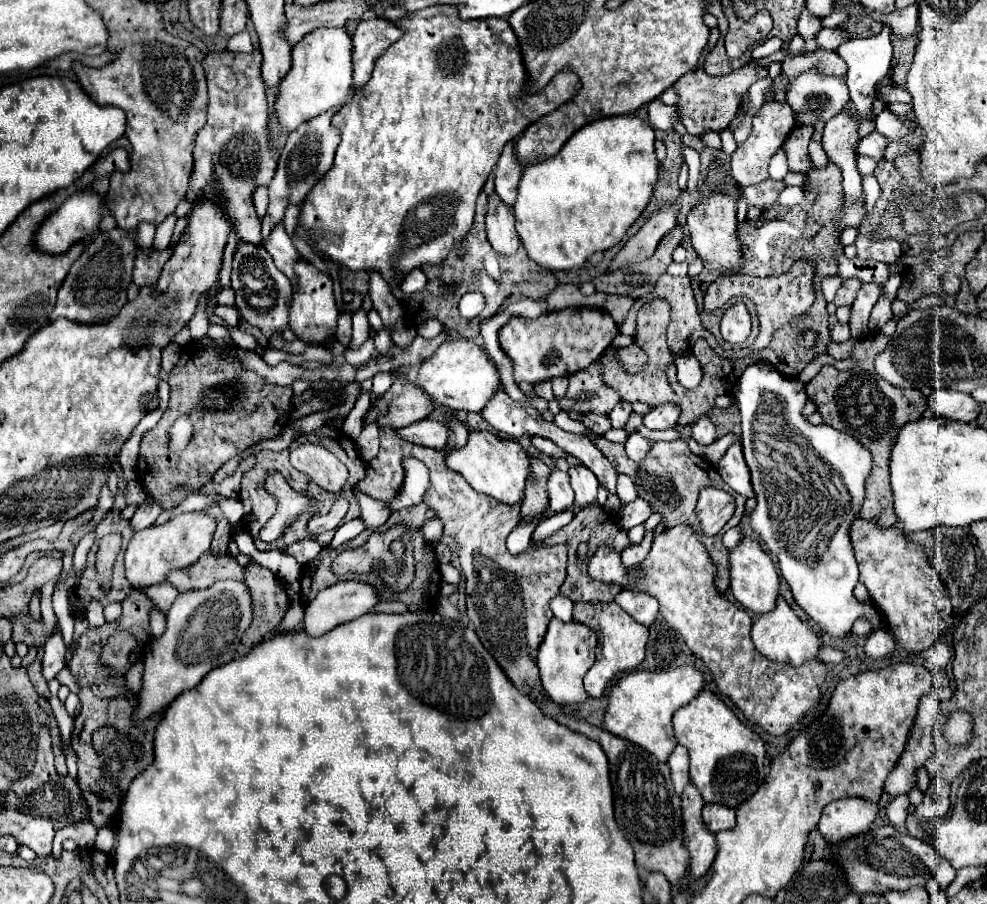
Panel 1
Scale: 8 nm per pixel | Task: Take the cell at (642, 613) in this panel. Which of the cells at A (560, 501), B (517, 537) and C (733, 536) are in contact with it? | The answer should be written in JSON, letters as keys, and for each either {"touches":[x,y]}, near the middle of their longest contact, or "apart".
{"A":"apart","B":"apart","C":"apart"}

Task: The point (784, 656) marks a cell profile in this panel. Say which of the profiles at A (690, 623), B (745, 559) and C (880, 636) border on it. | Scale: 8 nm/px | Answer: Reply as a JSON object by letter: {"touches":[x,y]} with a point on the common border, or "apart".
{"A":{"touches":[772,659]},"B":{"touches":[772,609]},"C":"apart"}

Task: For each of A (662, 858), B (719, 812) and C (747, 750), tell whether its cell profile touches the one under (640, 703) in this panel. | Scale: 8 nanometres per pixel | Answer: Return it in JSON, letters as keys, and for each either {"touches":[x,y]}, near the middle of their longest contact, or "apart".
{"A":{"touches":[634,743]},"B":"apart","C":{"touches":[677,710]}}

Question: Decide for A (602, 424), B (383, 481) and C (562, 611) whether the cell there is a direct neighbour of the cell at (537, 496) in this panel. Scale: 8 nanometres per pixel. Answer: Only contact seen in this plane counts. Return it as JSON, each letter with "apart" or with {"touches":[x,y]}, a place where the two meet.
{"A":"apart","B":{"touches":[519,513]},"C":"apart"}

